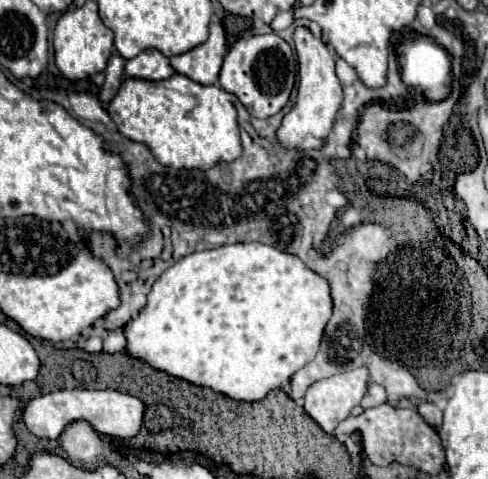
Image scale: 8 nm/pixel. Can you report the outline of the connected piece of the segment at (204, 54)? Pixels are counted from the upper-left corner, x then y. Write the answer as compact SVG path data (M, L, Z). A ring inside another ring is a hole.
M210 22L210 36L204 44L172 56L170 64L178 74L184 74L200 84L214 84L226 56L226 32L220 22Z

